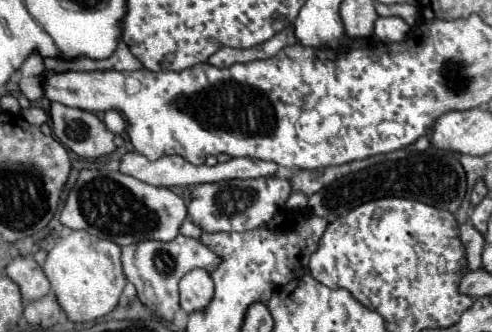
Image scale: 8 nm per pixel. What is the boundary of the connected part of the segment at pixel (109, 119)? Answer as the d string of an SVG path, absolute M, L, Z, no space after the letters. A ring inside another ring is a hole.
M107 111L103 121L111 133L123 133L125 131L125 119L117 111Z

